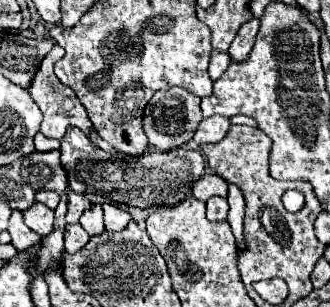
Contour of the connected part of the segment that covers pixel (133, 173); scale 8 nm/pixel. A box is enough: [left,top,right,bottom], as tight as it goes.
[34,127,204,207]

